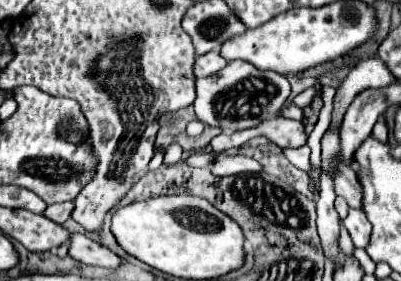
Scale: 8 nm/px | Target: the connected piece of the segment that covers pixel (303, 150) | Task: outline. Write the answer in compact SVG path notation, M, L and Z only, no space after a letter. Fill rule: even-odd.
M304 145L304 147L298 147L298 149L284 149L284 155L302 171L306 171L312 181L314 181L314 189L316 189L316 195L320 193L320 169L312 167L310 163L310 147Z

